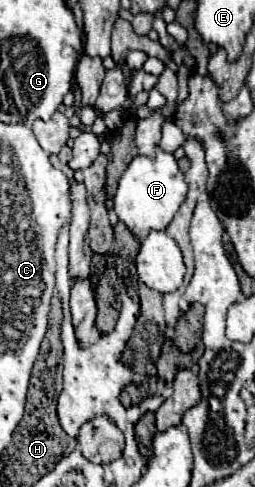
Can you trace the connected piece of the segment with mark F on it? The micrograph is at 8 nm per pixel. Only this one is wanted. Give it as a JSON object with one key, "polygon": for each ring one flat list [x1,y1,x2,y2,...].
{"polygon":[[157,148,155,158,137,156,123,172,117,192,115,192,115,214,117,218,131,230,137,240,143,240,151,230,165,230,187,196,187,182,183,180,183,172,179,170,173,154]]}

